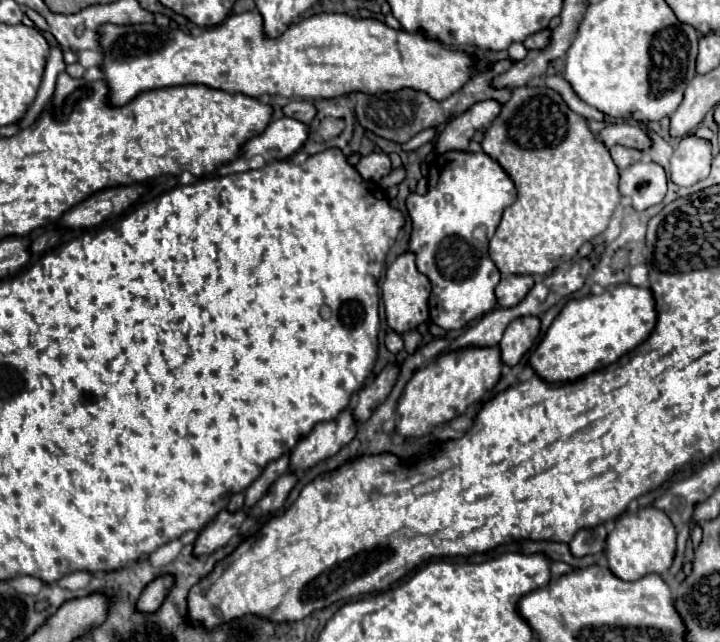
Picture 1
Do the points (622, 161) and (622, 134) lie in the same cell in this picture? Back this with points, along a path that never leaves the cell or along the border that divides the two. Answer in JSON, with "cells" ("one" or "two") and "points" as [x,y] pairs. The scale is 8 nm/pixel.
{"cells":"two","points":[[609,148],[616,145],[623,145],[626,147],[633,147],[645,152]]}

